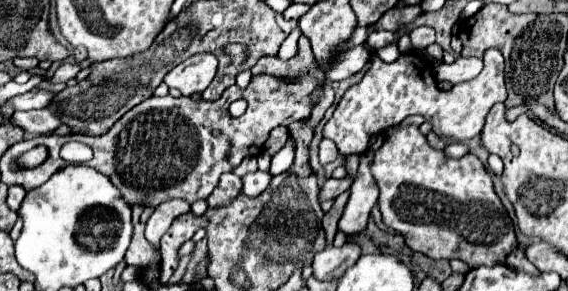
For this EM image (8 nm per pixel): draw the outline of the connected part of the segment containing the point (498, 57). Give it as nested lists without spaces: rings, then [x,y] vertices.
[[[498,49],[486,51],[484,69],[478,77],[458,83],[450,91],[442,91],[436,85],[432,65],[416,53],[402,53],[394,63],[384,63],[380,57],[372,55],[368,65],[370,69],[362,75],[362,79],[342,95],[334,115],[326,121],[322,131],[324,137],[336,143],[342,155],[366,153],[372,135],[384,133],[408,115],[422,115],[428,123],[432,123],[432,133],[444,141],[470,141],[482,131],[490,107],[506,99],[504,57]]]

